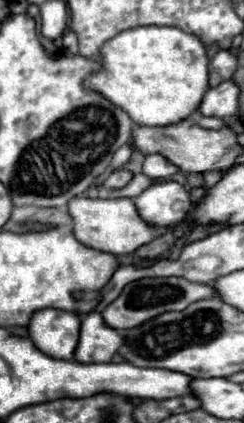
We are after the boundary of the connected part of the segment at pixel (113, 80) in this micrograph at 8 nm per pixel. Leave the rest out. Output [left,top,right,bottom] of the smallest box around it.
[86,27,210,125]

